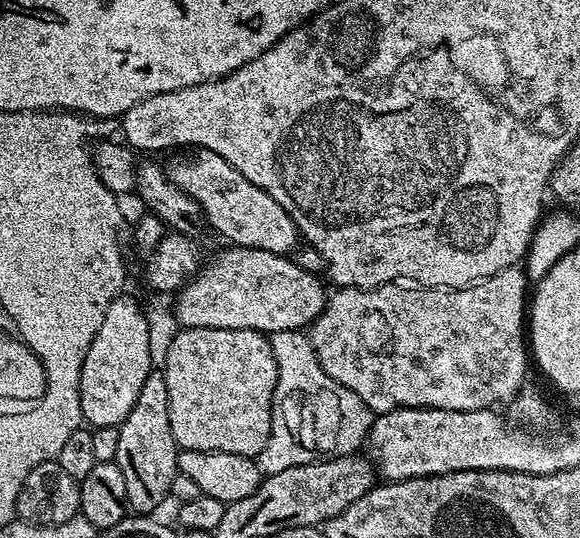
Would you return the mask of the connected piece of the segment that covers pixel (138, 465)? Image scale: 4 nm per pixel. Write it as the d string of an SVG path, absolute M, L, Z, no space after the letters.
M153 368L150 376L142 383L142 392L130 408L130 416L119 425L118 452L116 463L126 480L126 500L137 515L148 516L164 501L169 501L176 469L178 447L174 432L170 432L170 404L166 393L163 369Z

